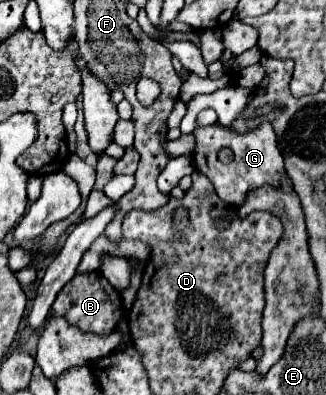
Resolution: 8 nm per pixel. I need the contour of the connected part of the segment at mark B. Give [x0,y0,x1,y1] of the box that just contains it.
[52,272,122,336]

